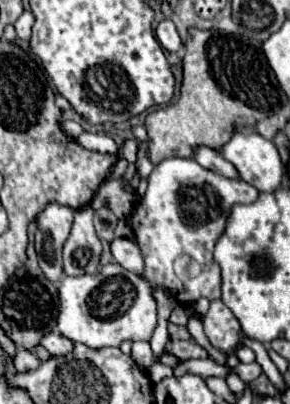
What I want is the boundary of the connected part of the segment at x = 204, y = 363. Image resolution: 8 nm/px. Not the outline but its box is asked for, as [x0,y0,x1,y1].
[173,359,229,377]

